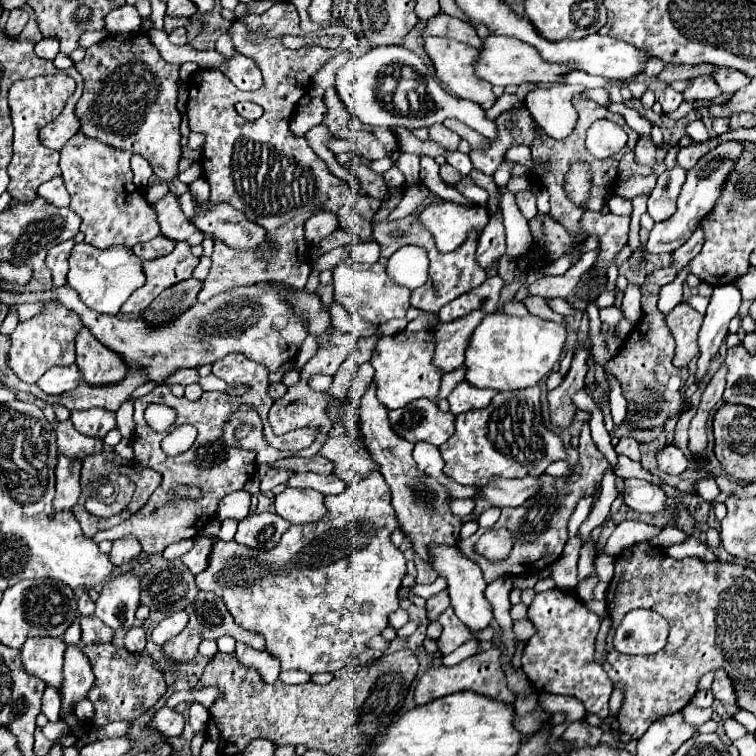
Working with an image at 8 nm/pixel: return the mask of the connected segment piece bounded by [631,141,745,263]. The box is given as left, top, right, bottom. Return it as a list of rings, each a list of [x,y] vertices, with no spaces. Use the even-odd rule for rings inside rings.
[[[723,141],[715,149],[711,149],[709,153],[705,153],[697,161],[697,165],[687,171],[687,181],[681,187],[675,215],[671,215],[669,219],[665,219],[661,223],[655,223],[655,227],[651,229],[649,241],[643,247],[643,251],[639,255],[631,255],[633,263],[639,263],[641,255],[645,251],[651,251],[651,253],[669,251],[671,253],[671,251],[675,251],[677,247],[681,247],[691,237],[691,233],[697,229],[697,223],[707,215],[707,211],[713,211],[713,205],[719,201],[719,197],[723,193],[723,185],[727,183],[731,171],[735,171],[735,163],[743,155],[743,149],[745,149],[743,141]]]

